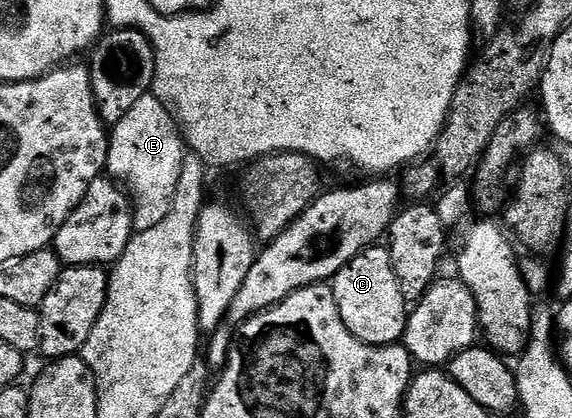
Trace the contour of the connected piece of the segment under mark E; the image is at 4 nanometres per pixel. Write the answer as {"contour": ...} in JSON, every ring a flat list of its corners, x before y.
{"contour":[[152,93,140,97,131,112,111,128,109,134,109,151,106,154,105,170,107,174,119,184,122,184,129,193,133,210,133,221,135,232,144,229,152,229,155,225,164,221,171,209,171,203,175,197,176,185,182,175,182,165,186,156,185,142,177,124,161,101]]}

